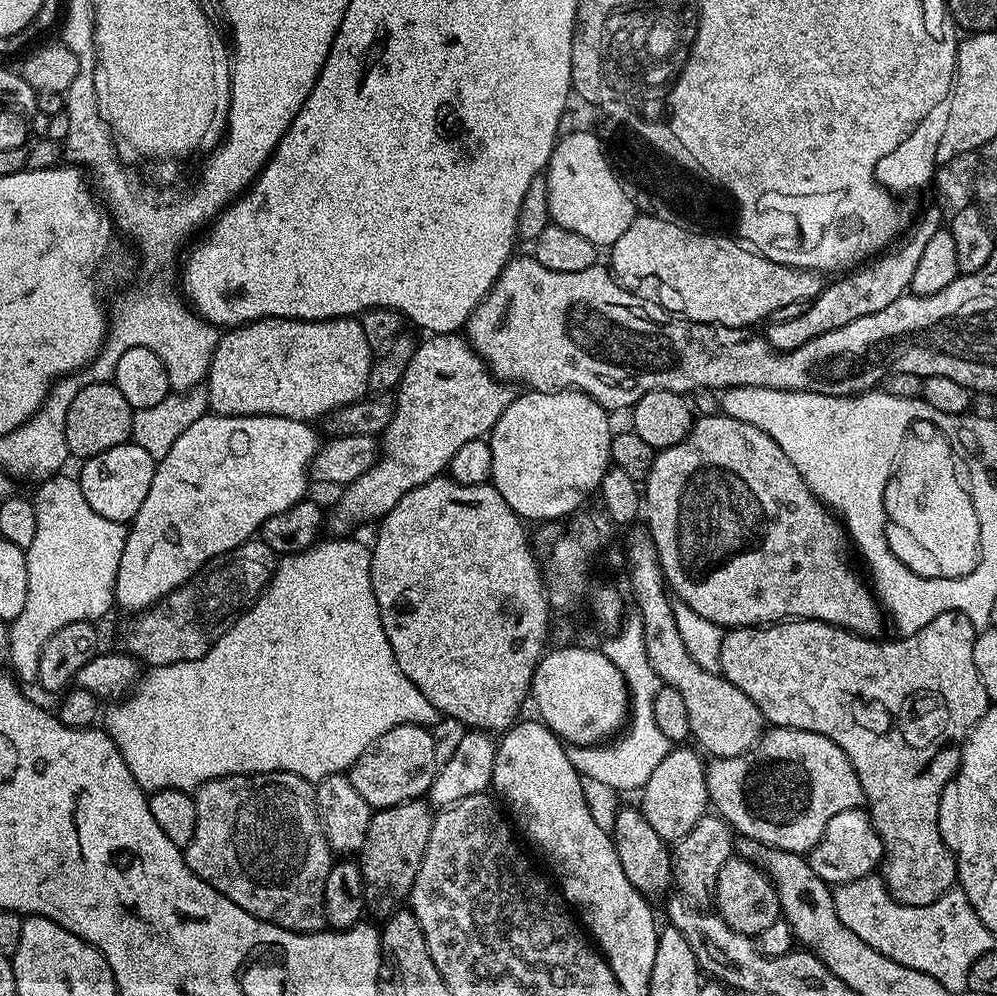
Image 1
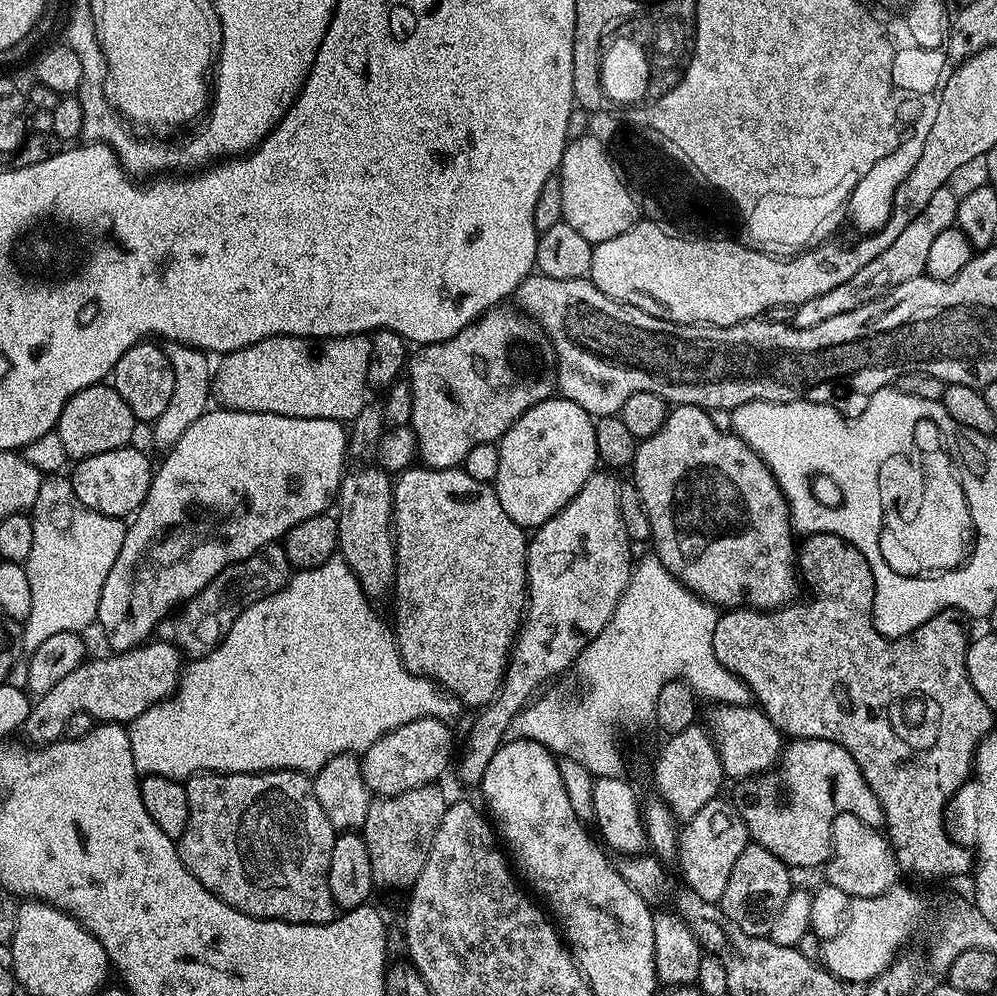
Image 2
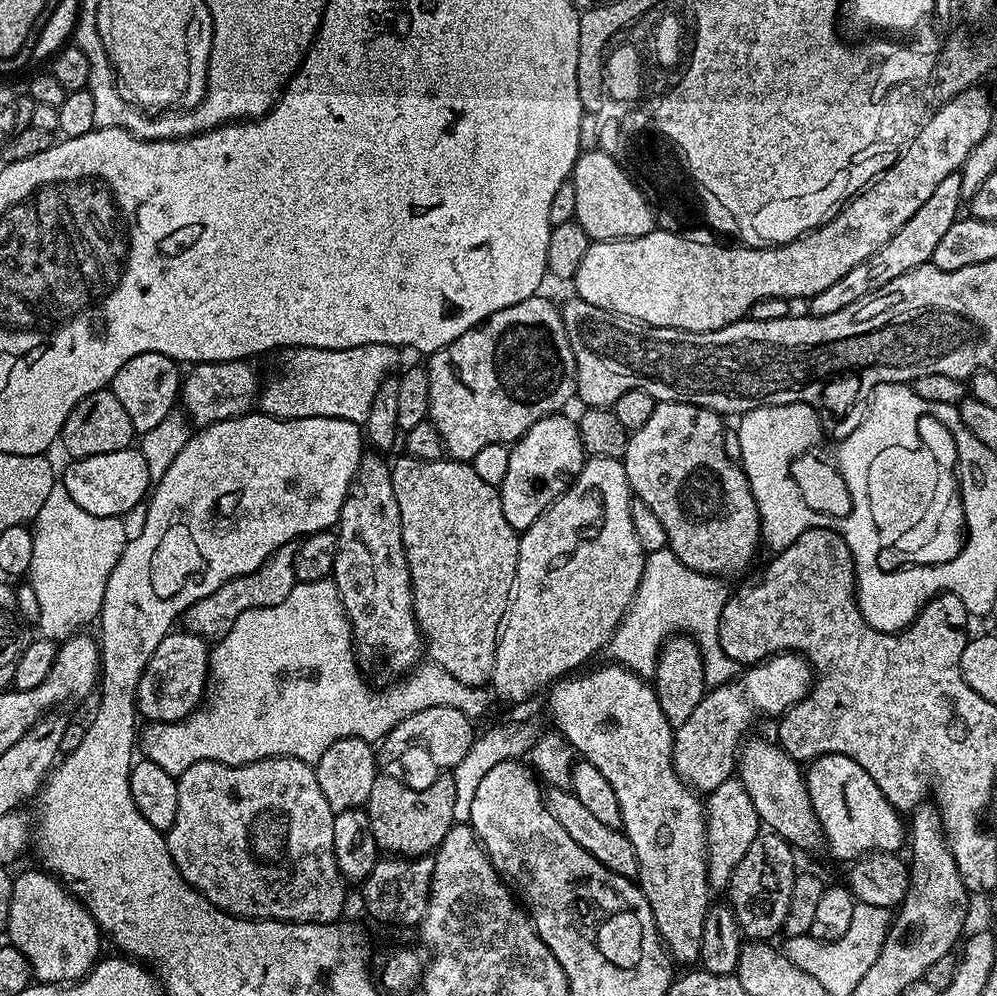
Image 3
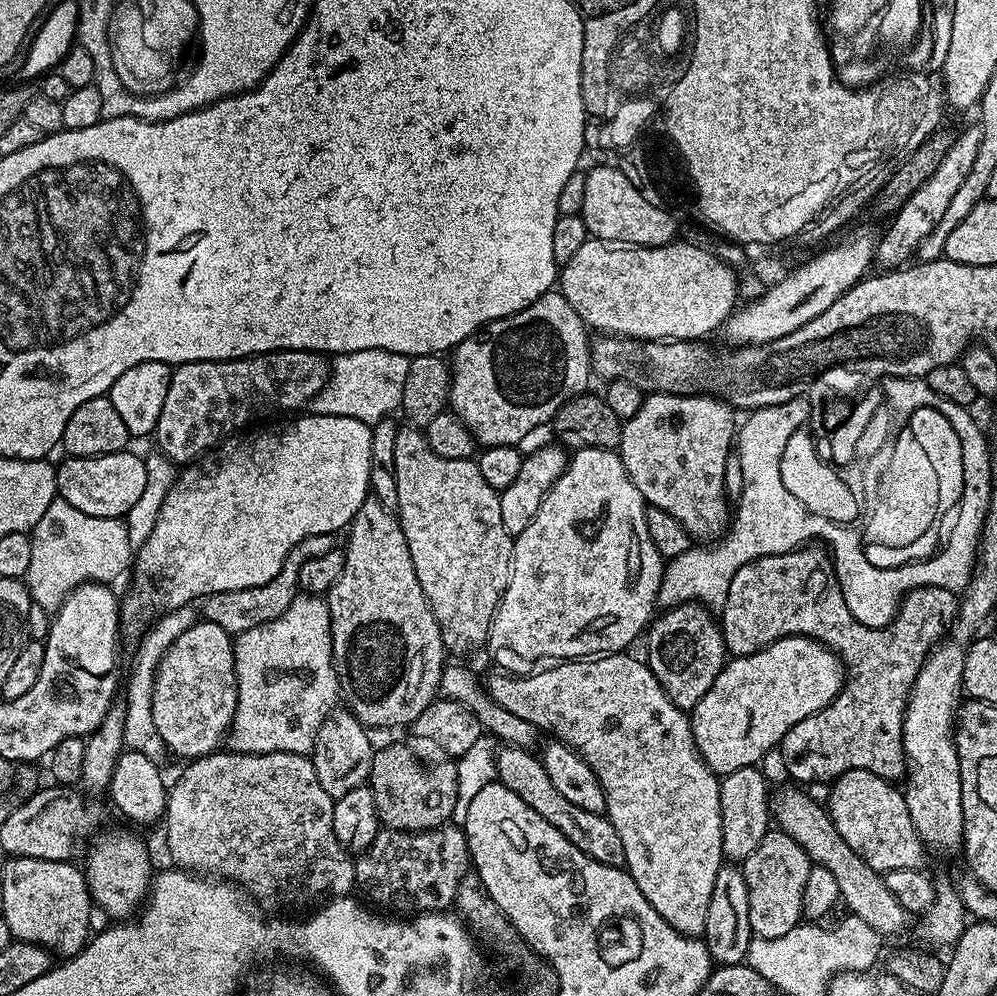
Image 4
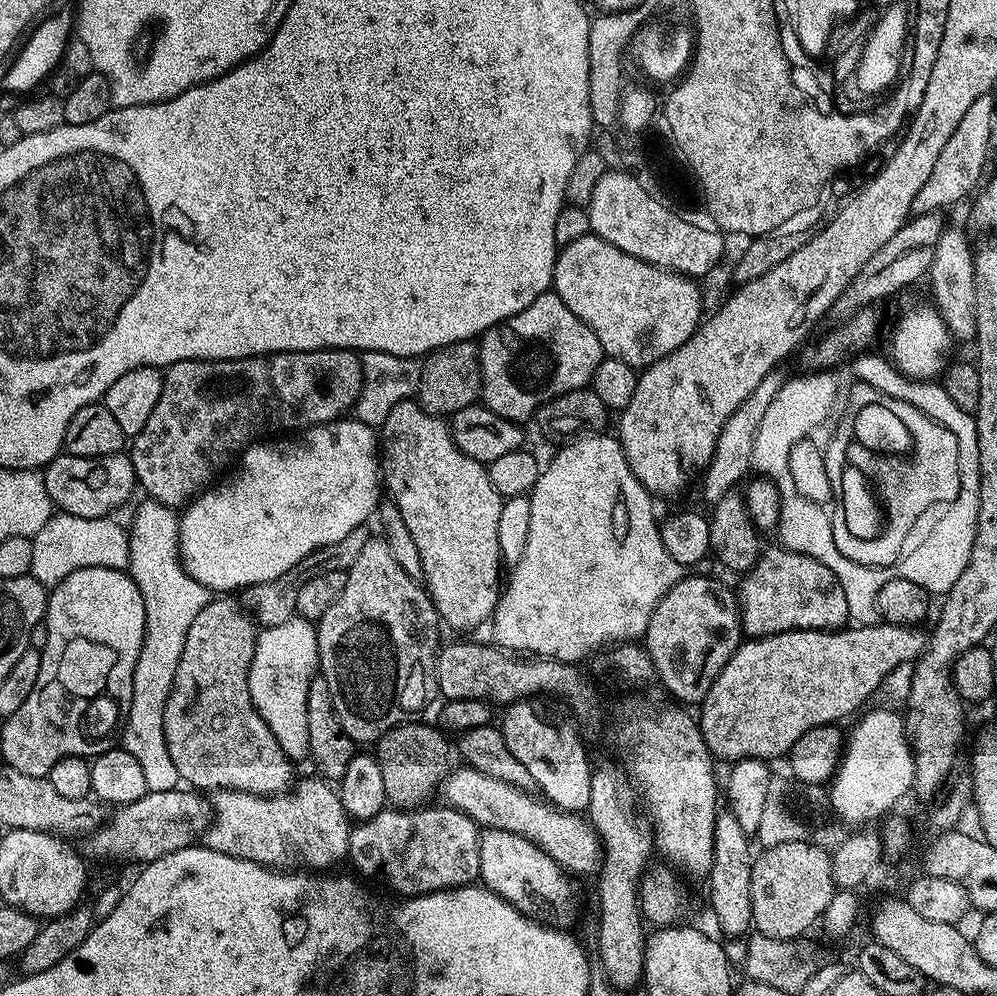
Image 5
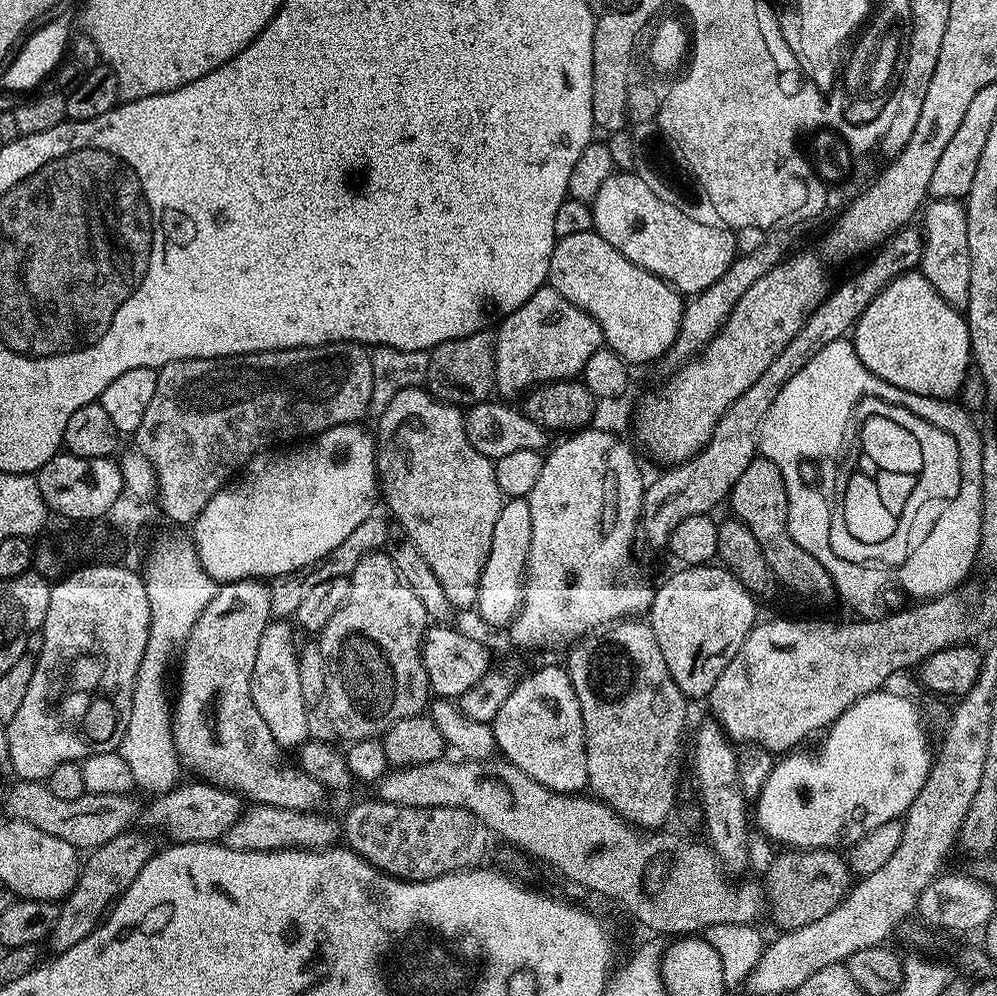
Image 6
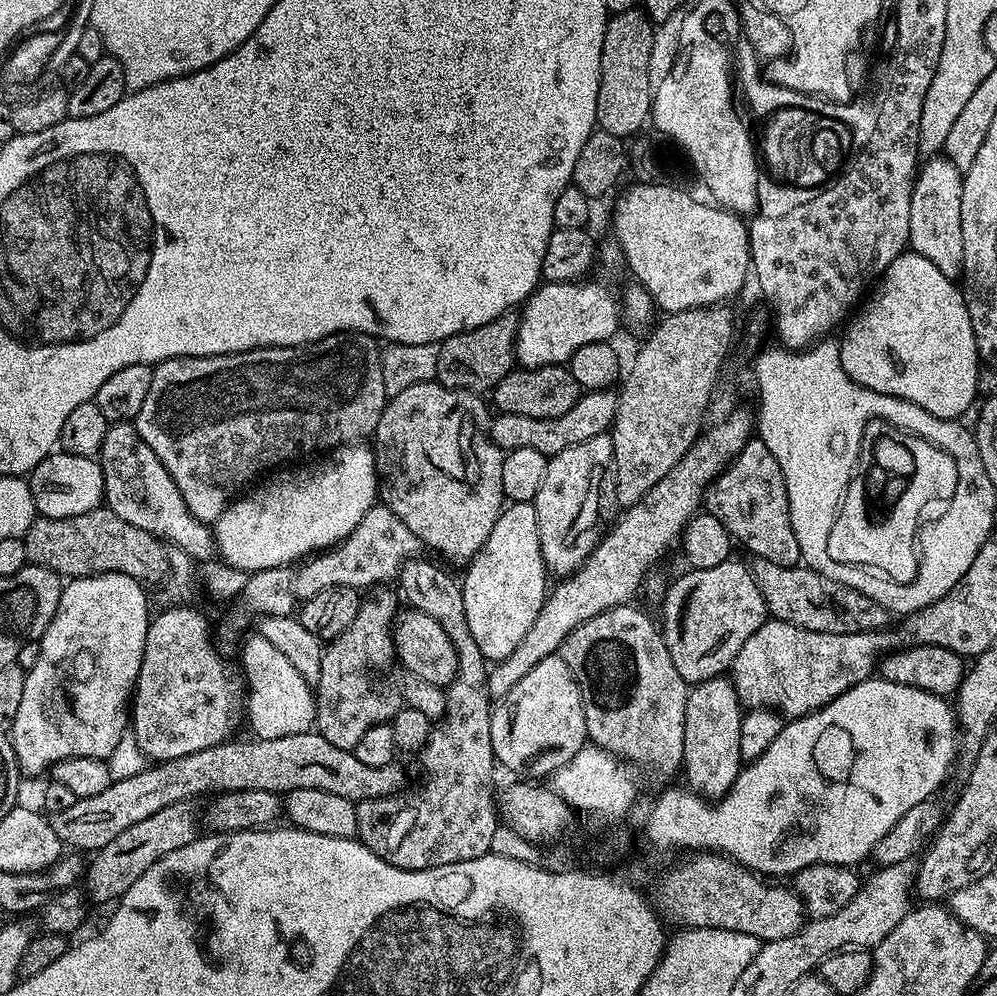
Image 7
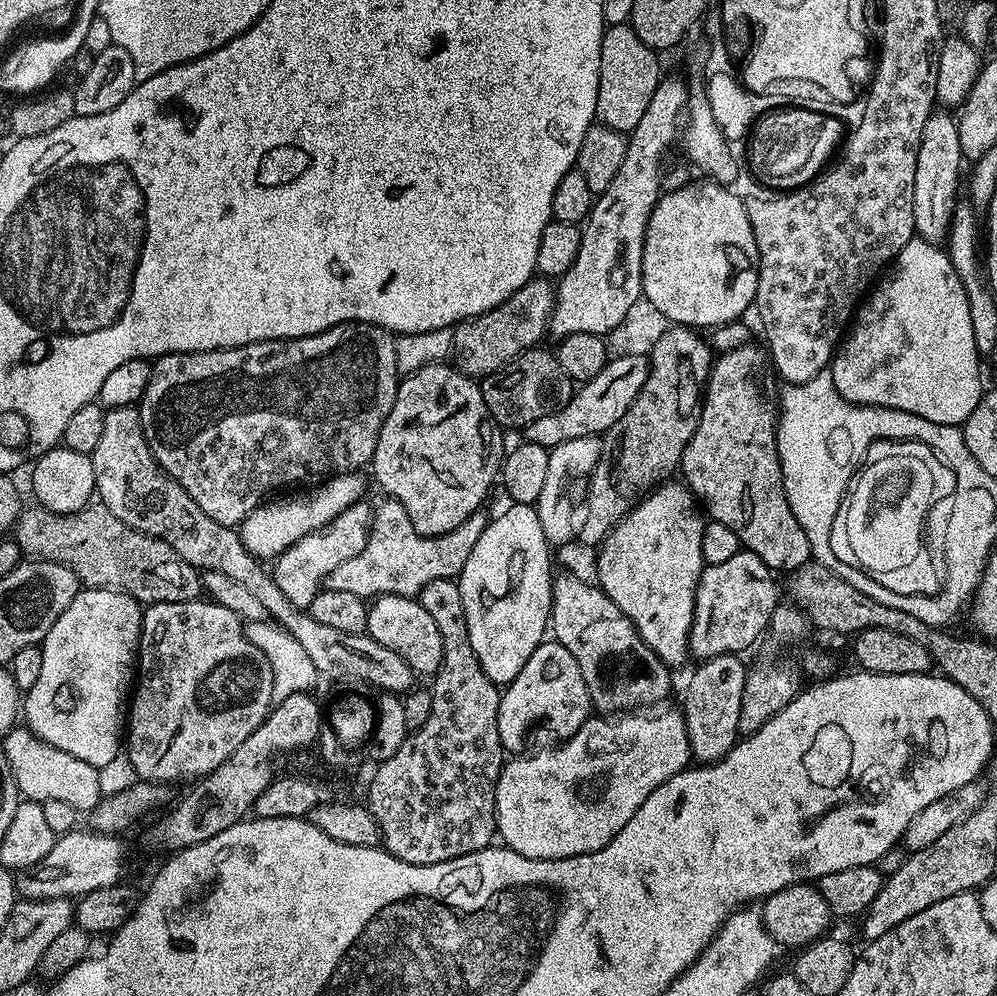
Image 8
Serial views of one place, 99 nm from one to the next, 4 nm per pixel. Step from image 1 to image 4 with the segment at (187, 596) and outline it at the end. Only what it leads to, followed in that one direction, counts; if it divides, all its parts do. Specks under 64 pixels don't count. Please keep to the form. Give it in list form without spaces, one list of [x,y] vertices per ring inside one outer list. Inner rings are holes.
[[[335,535],[311,536],[298,542],[298,546],[294,546],[294,550],[290,550],[282,570],[278,570],[278,574],[274,574],[274,578],[270,578],[270,582],[246,590],[226,590],[207,597],[202,604],[204,607],[204,612],[202,608],[203,619],[214,622],[214,626],[222,626],[222,630],[239,634],[254,626],[274,622],[274,618],[282,618],[282,614],[286,614],[286,610],[290,610],[290,602],[294,602],[294,598],[298,594],[300,587],[298,570],[302,570],[302,562],[306,562],[312,556],[326,554],[326,550],[337,548],[338,540],[336,539]]]

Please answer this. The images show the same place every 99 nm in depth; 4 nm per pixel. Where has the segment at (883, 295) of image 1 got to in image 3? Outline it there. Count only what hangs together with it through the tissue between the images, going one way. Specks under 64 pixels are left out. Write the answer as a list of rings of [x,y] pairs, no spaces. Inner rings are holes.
[[[959,172],[950,174],[950,178],[945,178],[934,189],[934,194],[930,194],[930,199],[910,217],[910,222],[906,222],[906,226],[902,226],[902,230],[898,230],[898,234],[894,234],[894,238],[890,238],[890,242],[886,242],[882,250],[878,250],[878,254],[870,254],[870,258],[866,258],[862,266],[854,266],[854,270],[850,270],[846,278],[838,278],[834,286],[826,286],[822,294],[810,297],[806,304],[807,311],[813,316],[834,314],[850,306],[850,302],[858,302],[858,298],[886,286],[886,282],[894,282],[894,278],[902,278],[902,274],[929,263],[934,254],[934,246],[938,246],[938,238],[942,238],[942,234],[946,234],[946,230],[950,230],[950,226],[954,226],[961,215],[964,199]]]

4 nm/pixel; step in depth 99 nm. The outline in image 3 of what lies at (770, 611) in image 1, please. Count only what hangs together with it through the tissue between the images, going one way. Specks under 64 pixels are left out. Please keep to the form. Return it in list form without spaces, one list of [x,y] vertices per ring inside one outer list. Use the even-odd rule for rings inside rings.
[[[669,400],[657,403],[654,414],[650,414],[649,420],[637,432],[629,435],[623,461],[628,486],[632,490],[633,497],[646,502],[646,506],[650,506],[650,510],[654,510],[654,514],[662,522],[663,529],[666,530],[668,549],[676,555],[678,562],[690,566],[690,570],[700,572],[704,576],[729,578],[728,576],[734,575],[735,572],[744,572],[751,566],[752,559],[756,556],[756,547],[761,547],[762,537],[760,535],[760,511],[754,502],[754,494],[750,490],[750,482],[746,478],[743,467],[733,457],[732,461],[728,457],[727,450],[724,449],[724,424],[720,420],[723,420],[721,413],[712,412],[708,408],[699,408],[693,404],[679,404]]]

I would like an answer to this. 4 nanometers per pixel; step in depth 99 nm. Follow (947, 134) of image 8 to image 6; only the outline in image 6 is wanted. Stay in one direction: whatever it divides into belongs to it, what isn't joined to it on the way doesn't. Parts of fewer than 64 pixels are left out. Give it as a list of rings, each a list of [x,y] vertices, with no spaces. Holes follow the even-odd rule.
[[[932,198],[923,209],[924,253],[920,259],[919,271],[948,304],[967,305],[970,290],[970,250],[966,246],[966,214],[960,200]]]

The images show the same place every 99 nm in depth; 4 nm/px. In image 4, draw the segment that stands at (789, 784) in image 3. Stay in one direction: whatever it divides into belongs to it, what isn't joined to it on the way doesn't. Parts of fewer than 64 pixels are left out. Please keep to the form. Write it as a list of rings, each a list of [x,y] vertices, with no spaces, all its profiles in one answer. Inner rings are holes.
[[[784,788],[777,796],[775,793],[771,797],[770,812],[774,817],[775,827],[794,838],[794,842],[798,842],[798,846],[806,850],[813,865],[830,870],[838,884],[839,899],[848,907],[847,911],[851,915],[862,918],[862,922],[866,922],[866,926],[873,928],[882,938],[898,935],[910,920],[910,914],[904,909],[902,902],[898,902],[898,898],[890,894],[883,875],[875,872],[866,861],[858,858],[858,854],[854,854],[854,850],[850,850],[850,846],[846,846],[831,815],[821,805],[820,809],[806,793],[799,792],[804,790],[796,788]]]

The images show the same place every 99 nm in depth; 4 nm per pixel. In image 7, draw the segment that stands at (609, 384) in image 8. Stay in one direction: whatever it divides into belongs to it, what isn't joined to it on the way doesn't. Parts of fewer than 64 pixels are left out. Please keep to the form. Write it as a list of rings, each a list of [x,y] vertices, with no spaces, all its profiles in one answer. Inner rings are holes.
[[[606,388],[597,392],[585,391],[578,402],[574,402],[574,406],[570,406],[570,410],[558,418],[526,418],[526,414],[500,412],[491,417],[488,434],[505,454],[529,448],[551,458],[562,454],[562,450],[570,446],[578,446],[590,438],[605,435],[611,429],[612,419],[616,417],[616,398],[617,393]]]

